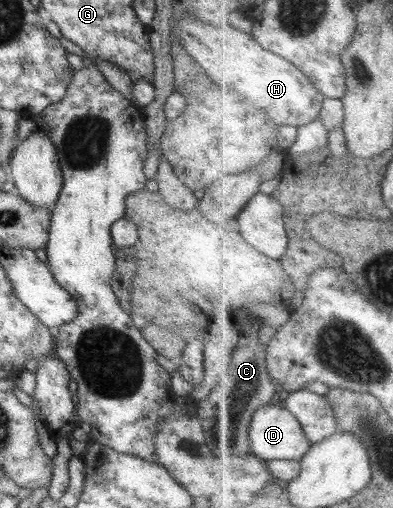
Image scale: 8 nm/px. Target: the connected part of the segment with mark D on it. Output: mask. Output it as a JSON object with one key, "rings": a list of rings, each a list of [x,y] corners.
{"rings":[[[271,403],[259,408],[254,414],[250,434],[252,440],[252,454],[259,456],[267,462],[273,460],[299,460],[311,452],[313,444],[307,436],[306,428],[299,417],[287,407]]]}

